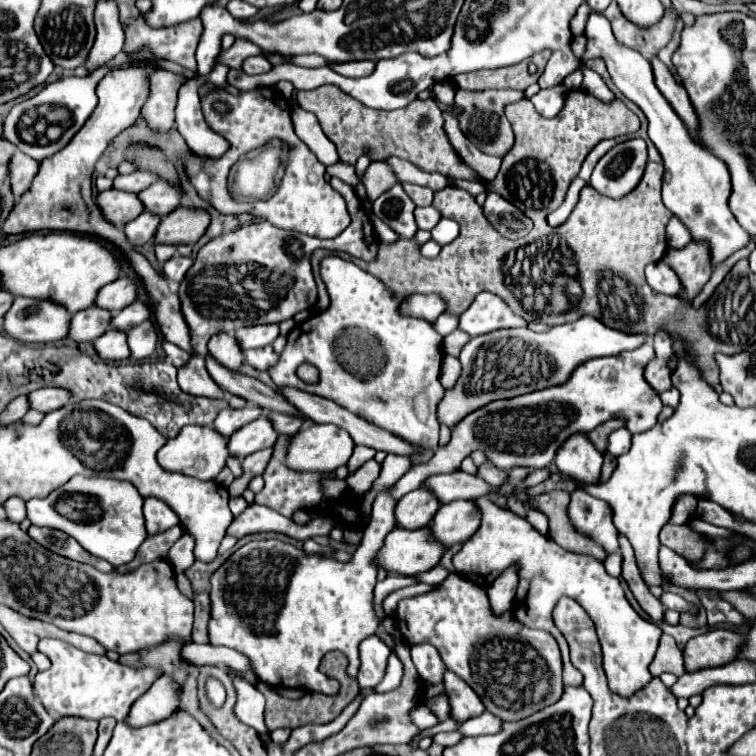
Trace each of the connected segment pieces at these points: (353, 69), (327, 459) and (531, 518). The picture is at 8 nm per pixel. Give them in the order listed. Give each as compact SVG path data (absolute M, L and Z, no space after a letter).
M360 60L360 62L344 62L344 64L332 64L332 70L338 74L344 74L348 78L362 78L368 76L368 72L374 70L372 60Z
M312 424L308 428L302 428L298 434L294 434L290 438L284 464L286 464L286 468L296 470L296 472L330 474L348 462L348 458L352 456L352 450L354 450L354 440L350 438L350 434L346 430L332 426L332 424Z
M529 510L526 516L526 520L541 534L547 535L549 532L549 523L547 517L537 510Z

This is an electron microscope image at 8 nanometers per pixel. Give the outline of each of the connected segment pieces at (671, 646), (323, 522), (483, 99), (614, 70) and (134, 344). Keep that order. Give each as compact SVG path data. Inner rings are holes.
M664 634L660 638L660 646L658 646L658 652L650 664L650 674L656 678L660 676L662 672L670 672L670 674L676 674L676 676L682 676L682 650L676 646L674 638Z
M252 504L232 520L226 534L242 538L254 532L280 532L296 540L308 540L316 534L328 534L330 530L332 530L332 520L326 516L318 516L306 524L296 524L294 520L274 512L272 508Z
M458 90L456 92L456 106L464 108L464 114L458 116L462 132L470 140L474 140L474 144L478 148L482 148L482 152L504 158L506 152L514 146L514 134L512 134L508 118L504 116L504 106L518 102L522 96L524 96L524 92L520 92L520 90L482 90L482 92Z
M592 12L588 18L588 50L586 58L604 58L612 82L616 88L632 100L648 118L648 136L658 148L664 160L664 184L662 184L662 200L674 216L678 216L686 226L690 226L694 240L706 240L710 244L712 262L718 264L726 260L732 252L746 246L750 236L748 232L734 220L734 214L728 208L728 198L732 192L730 172L724 160L706 152L706 148L694 144L686 132L682 120L678 120L676 112L664 100L654 84L654 76L650 70L650 62L636 50L620 46L614 40L610 30L610 22L606 16Z
M142 322L126 332L132 360L146 360L154 354L158 344L158 330L154 322Z

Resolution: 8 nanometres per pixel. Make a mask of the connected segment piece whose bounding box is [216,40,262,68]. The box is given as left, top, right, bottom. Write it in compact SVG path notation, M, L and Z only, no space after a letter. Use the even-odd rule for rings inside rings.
M236 40L228 50L222 50L216 58L218 64L226 64L228 68L240 68L248 56L258 56L262 50L248 40Z

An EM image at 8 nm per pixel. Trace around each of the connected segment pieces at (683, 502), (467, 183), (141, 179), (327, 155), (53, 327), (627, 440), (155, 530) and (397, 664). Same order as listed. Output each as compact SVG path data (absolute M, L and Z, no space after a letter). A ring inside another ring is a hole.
M686 494L681 495L673 506L669 522L677 525L687 522L694 516L697 504L698 499L694 496Z
M449 179L449 181L453 181L454 186L465 189L466 191L470 192L470 194L472 194L474 197L486 191L484 183L478 180L470 181L470 180Z
M132 172L128 176L116 176L114 178L114 188L124 190L124 192L142 192L150 184L154 184L158 178L150 172Z
M292 108L292 112L294 112L294 130L298 138L302 138L302 142L316 154L316 158L324 166L338 162L338 152L322 132L316 116L310 112L304 112L302 108Z
M14 298L4 316L2 328L18 342L50 344L66 336L68 322L70 314L50 300Z
M620 428L620 430L614 430L610 434L610 444L608 444L608 452L614 454L614 456L620 456L624 452L628 452L632 446L632 434L626 432L626 428Z
M146 498L144 500L144 520L146 520L146 530L148 536L160 534L176 524L180 524L178 516L172 512L170 506L166 506L158 498Z
M396 654L390 656L388 660L388 668L386 668L386 676L382 679L379 686L375 688L378 693L392 692L394 688L398 688L398 684L402 682L402 662L398 660Z

